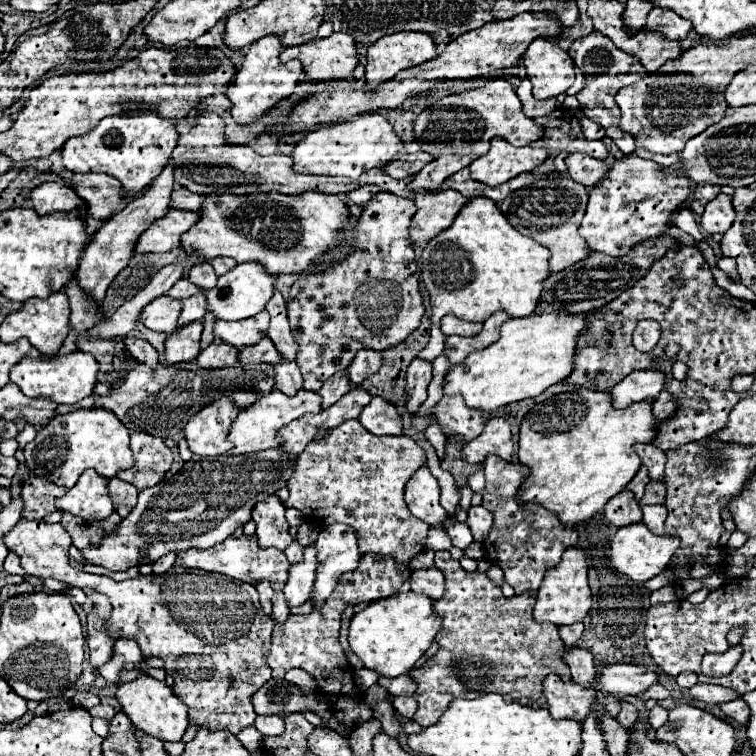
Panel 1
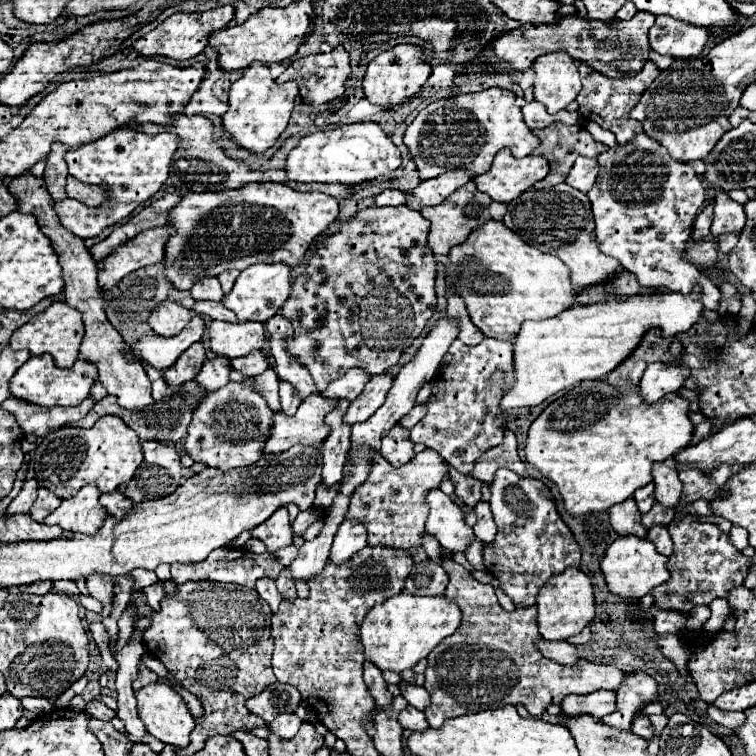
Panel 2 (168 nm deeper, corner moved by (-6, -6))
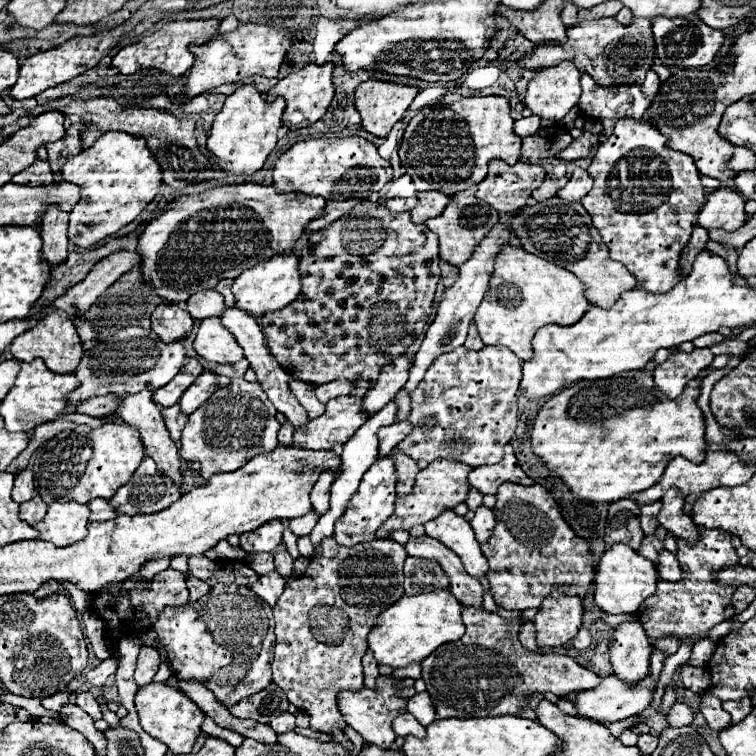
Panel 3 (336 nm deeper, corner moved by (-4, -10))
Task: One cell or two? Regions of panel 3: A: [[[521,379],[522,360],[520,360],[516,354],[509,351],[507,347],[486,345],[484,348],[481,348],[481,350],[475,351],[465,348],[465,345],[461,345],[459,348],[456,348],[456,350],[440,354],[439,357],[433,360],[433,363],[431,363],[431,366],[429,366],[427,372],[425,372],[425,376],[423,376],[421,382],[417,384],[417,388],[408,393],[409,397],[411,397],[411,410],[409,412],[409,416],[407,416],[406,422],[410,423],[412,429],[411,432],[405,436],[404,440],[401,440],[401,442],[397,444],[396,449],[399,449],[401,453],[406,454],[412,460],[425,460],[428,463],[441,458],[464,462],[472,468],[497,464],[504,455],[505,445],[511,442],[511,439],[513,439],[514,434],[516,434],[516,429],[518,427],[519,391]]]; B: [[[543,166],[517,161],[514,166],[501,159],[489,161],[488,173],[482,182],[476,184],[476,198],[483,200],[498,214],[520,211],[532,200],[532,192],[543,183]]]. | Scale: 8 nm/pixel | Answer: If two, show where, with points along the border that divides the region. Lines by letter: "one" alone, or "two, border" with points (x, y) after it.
A: one
B: one

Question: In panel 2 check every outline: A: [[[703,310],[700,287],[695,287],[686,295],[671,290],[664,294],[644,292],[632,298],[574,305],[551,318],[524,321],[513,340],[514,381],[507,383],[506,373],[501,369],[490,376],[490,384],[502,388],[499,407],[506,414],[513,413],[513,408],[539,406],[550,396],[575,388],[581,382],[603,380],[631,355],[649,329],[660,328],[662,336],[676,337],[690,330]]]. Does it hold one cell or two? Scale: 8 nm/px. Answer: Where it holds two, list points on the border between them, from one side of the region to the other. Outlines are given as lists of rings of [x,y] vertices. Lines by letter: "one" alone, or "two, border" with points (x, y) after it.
A: one

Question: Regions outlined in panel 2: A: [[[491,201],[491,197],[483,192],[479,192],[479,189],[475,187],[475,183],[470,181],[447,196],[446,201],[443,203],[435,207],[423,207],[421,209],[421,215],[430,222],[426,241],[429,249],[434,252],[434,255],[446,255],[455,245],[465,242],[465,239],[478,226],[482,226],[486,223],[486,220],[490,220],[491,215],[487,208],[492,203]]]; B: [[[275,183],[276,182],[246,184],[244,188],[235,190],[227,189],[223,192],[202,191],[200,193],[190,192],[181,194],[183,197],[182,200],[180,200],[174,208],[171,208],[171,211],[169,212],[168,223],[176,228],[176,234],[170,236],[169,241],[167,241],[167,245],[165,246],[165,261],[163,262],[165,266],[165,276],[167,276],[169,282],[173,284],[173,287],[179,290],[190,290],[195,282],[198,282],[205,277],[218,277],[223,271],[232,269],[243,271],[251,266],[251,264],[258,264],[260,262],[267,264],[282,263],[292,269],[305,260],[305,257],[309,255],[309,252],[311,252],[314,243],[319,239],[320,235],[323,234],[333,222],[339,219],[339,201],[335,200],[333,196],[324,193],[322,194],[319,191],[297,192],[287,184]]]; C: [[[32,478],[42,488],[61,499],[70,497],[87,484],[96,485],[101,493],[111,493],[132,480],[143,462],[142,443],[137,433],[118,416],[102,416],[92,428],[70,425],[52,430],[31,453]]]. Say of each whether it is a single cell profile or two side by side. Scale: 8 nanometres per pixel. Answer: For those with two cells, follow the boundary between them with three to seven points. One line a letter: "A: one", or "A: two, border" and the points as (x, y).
A: one
B: one
C: one

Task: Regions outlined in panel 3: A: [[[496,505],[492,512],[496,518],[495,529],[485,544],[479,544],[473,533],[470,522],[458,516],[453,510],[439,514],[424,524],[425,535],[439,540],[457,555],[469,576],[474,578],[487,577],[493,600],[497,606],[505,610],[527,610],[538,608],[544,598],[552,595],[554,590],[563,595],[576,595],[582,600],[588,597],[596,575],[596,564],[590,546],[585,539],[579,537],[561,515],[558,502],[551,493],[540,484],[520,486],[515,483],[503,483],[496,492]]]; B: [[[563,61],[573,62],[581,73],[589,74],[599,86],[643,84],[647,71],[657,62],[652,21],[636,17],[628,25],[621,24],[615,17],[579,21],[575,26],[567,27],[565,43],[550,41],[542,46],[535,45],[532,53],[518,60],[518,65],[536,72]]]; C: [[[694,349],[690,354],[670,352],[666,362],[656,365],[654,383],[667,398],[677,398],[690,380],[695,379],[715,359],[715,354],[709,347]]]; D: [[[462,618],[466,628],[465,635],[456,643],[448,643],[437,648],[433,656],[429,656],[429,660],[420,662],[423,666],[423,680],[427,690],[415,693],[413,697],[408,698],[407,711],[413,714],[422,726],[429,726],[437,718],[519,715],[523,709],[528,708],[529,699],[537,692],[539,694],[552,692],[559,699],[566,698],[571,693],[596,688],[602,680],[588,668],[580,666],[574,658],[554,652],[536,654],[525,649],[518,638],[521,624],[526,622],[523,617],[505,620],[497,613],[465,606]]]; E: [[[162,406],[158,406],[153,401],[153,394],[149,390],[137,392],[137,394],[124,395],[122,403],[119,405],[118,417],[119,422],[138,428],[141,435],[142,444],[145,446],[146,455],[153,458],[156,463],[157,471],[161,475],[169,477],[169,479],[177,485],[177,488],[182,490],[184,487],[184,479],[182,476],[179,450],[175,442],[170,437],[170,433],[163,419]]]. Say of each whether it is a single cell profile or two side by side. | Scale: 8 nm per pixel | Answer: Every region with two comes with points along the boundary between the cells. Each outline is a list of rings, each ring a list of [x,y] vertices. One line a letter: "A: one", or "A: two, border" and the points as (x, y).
A: two, border (482, 545), (480, 547), (482, 554), (488, 565), (486, 575)
B: one
C: one
D: two, border (426, 691), (435, 708), (435, 715), (437, 717)
E: one

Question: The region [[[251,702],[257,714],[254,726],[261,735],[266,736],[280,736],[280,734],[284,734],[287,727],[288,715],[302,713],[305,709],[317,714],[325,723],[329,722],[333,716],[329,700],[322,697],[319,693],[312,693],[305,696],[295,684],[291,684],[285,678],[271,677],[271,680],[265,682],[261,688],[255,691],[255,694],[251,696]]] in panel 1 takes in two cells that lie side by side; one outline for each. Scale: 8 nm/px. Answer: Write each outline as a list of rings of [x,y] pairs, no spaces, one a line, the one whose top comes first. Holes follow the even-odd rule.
[[[271,677],[271,680],[255,691],[251,702],[257,715],[276,715],[287,719],[289,714],[302,713],[306,709],[317,714],[325,723],[333,716],[329,700],[319,693],[305,696],[295,684],[285,678]]]
[[[257,715],[254,726],[261,735],[280,736],[286,730],[287,719],[276,715]]]

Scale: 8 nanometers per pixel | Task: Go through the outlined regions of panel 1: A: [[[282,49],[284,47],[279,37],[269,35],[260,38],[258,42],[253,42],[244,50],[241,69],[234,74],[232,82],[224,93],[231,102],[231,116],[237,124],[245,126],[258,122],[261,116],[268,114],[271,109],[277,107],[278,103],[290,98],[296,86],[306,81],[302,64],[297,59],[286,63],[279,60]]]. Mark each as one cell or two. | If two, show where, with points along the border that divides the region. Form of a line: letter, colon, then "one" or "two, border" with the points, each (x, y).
A: one

